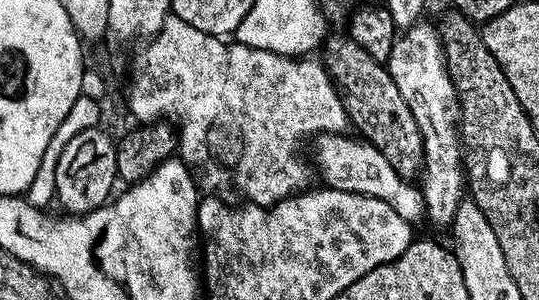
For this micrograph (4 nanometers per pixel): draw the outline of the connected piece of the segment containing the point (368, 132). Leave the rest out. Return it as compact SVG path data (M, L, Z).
M342 32L330 34L325 39L323 52L322 62L333 83L341 90L351 127L384 154L401 177L407 180L413 179L414 175L417 177L424 164L424 139L410 110L407 95L394 82L387 67L371 58L352 37Z

